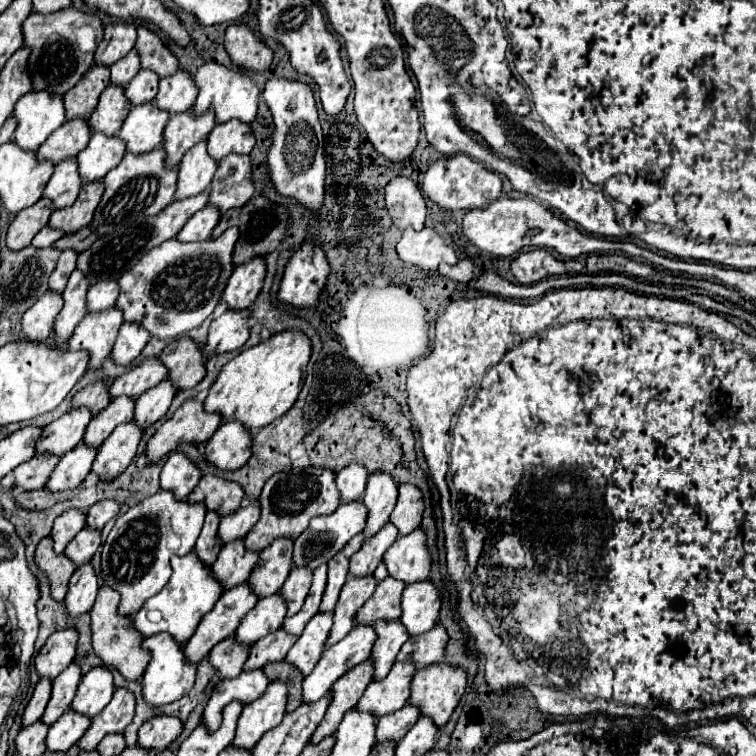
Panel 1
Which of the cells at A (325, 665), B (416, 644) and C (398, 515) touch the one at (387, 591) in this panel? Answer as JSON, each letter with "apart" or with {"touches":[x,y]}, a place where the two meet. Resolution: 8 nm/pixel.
{"A":{"touches":[364,624]},"B":"apart","C":"apart"}

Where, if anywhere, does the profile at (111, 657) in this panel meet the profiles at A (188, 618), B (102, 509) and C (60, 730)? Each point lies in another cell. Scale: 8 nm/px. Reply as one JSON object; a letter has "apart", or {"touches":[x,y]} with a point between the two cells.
{"A":{"touches":[136,627]},"B":"apart","C":"apart"}

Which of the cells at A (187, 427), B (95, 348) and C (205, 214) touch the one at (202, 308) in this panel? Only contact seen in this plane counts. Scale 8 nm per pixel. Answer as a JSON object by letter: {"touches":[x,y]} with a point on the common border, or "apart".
{"A":"apart","B":{"touches":[121,311]},"C":{"touches":[192,241]}}

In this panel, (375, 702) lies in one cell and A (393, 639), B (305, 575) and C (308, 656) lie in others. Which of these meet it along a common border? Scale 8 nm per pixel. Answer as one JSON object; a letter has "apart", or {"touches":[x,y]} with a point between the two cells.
{"A":{"touches":[387,674]},"B":"apart","C":"apart"}

